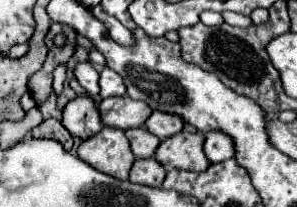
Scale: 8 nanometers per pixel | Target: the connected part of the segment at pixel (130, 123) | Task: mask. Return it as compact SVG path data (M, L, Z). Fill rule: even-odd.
M123 95L123 97L103 99L99 103L99 113L101 113L103 125L125 131L125 129L141 127L149 119L151 107L145 105L143 101L135 101L127 95Z

